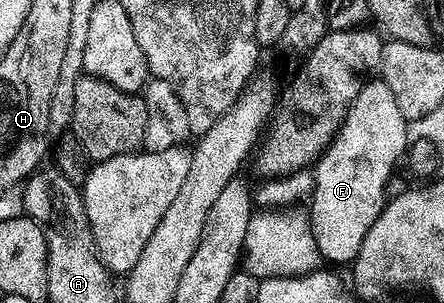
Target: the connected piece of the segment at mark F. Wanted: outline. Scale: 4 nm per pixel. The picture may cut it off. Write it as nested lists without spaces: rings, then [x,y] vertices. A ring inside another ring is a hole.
[[[380,80],[366,81],[333,142],[321,153],[312,171],[313,203],[307,209],[307,217],[315,244],[326,263],[349,264],[357,257],[363,236],[367,236],[371,224],[375,224],[385,207],[385,185],[397,162],[399,166],[404,159],[410,141],[407,120],[399,112],[391,88]]]

